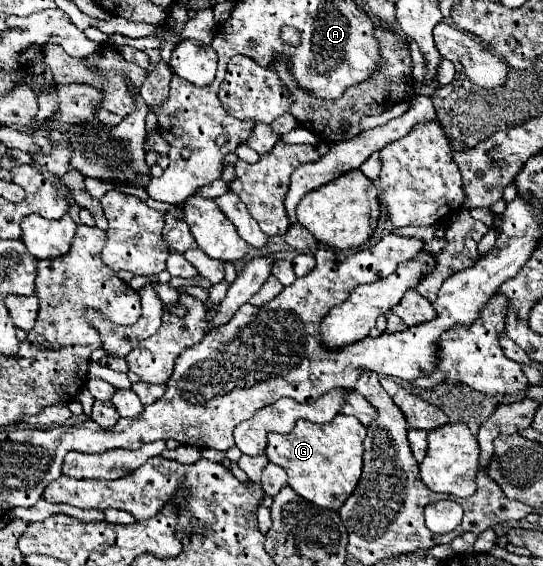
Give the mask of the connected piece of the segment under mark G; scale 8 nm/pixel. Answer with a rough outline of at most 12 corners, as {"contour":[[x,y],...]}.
{"contour":[[336,414],[268,434],[288,486],[338,510],[360,480],[366,428]]}

